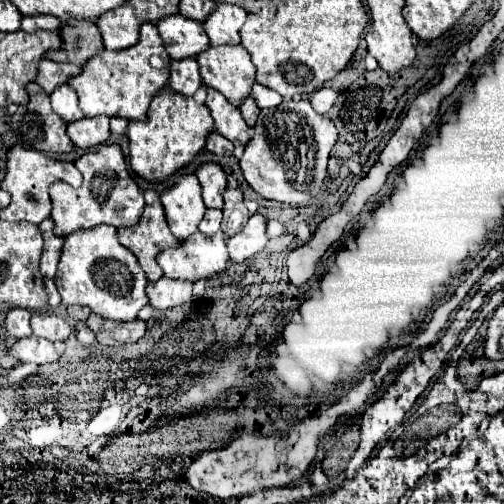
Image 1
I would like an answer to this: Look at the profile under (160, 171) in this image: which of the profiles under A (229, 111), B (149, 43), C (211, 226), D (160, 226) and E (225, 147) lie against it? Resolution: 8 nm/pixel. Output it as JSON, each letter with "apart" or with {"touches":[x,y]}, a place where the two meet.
{"A":{"touches":[210,115]},"B":{"touches":[149,105]},"C":"apart","D":"apart","E":{"touches":[205,138]}}

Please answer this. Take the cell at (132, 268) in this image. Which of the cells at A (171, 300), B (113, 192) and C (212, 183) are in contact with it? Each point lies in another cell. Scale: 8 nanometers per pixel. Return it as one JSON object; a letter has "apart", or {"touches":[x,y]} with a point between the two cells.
{"A":{"touches":[146,292]},"B":{"touches":[89,227]},"C":"apart"}

